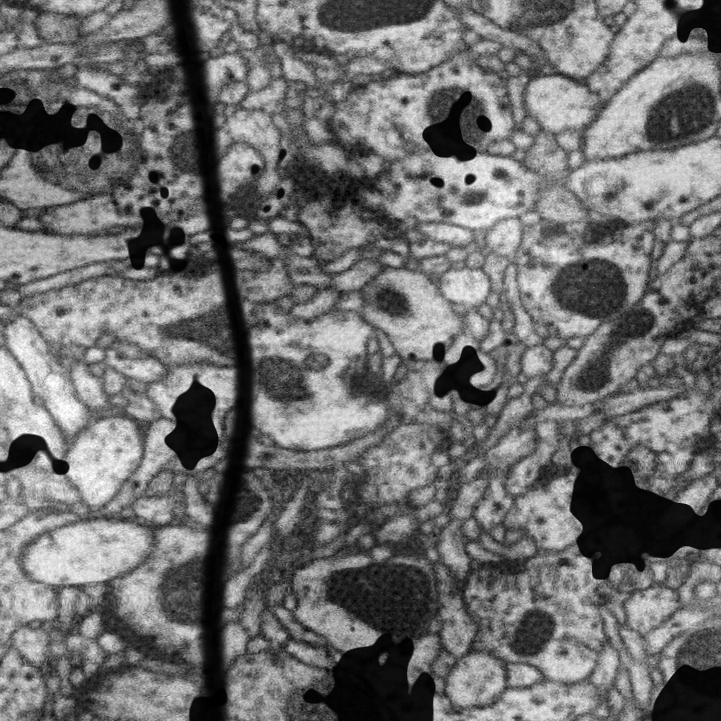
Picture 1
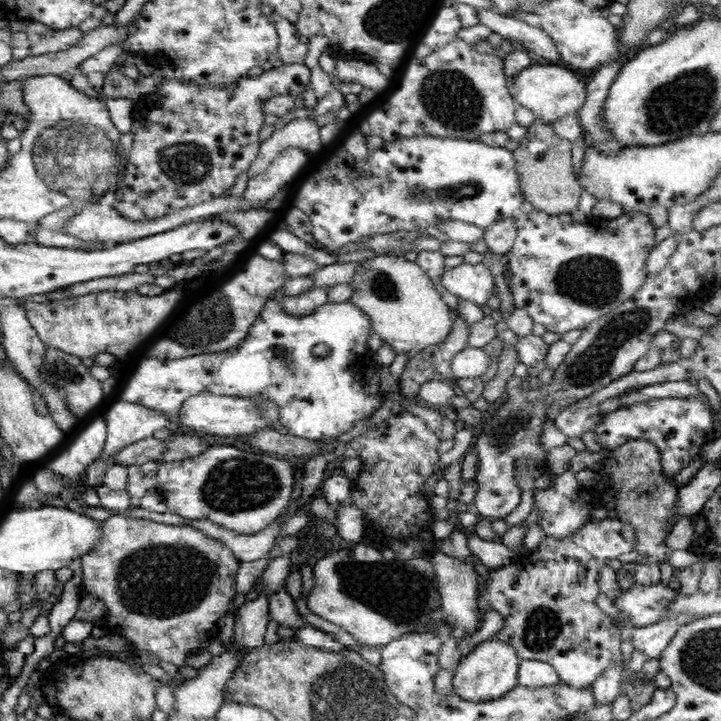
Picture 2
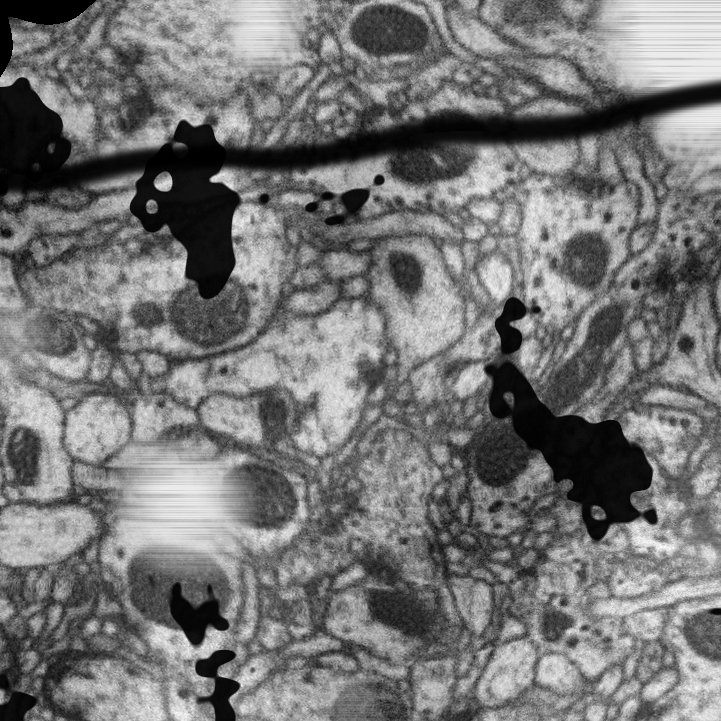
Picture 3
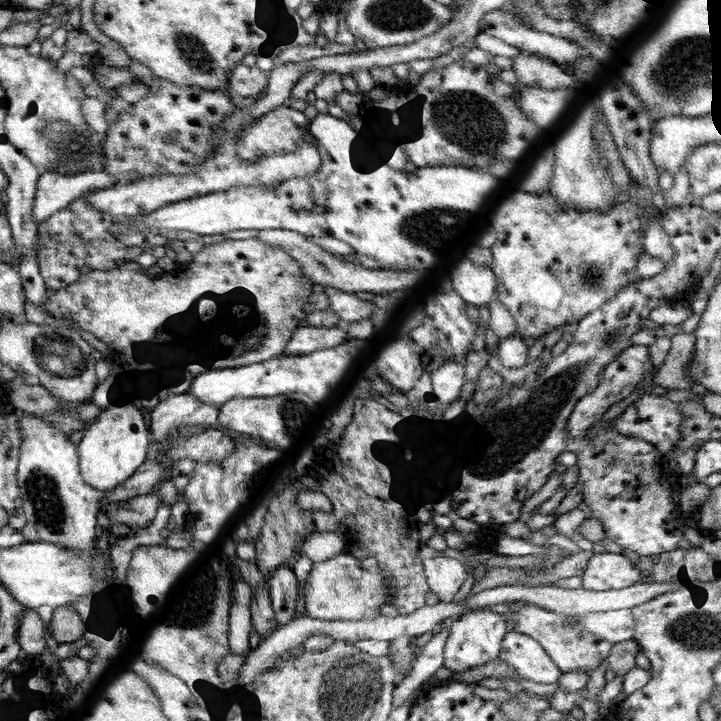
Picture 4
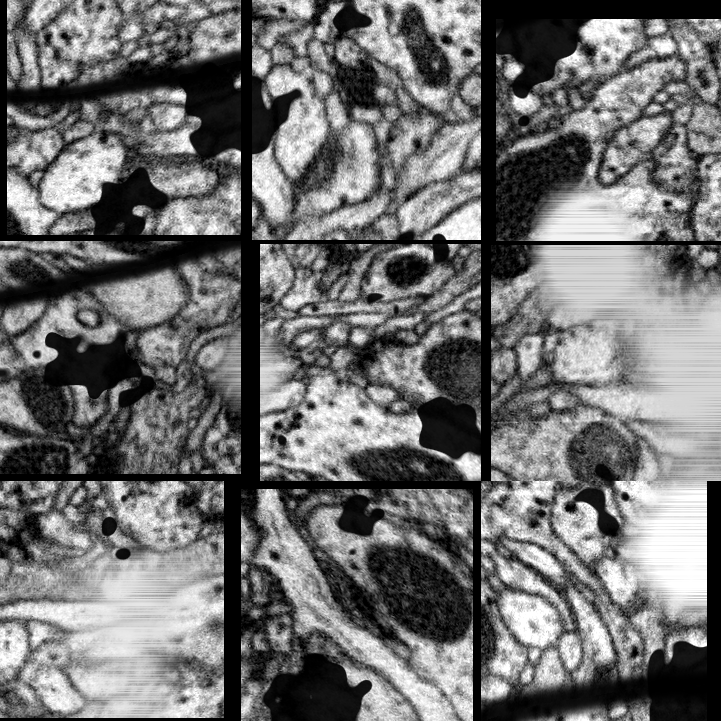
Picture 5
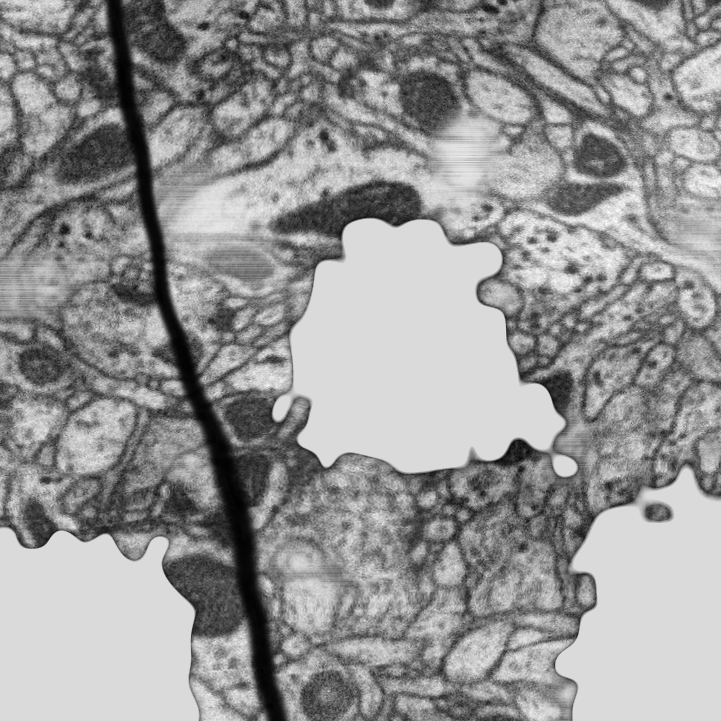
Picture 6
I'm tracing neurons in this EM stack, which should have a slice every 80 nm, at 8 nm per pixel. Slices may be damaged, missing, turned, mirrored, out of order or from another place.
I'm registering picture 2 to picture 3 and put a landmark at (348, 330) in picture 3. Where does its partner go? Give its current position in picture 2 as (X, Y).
(330, 330)

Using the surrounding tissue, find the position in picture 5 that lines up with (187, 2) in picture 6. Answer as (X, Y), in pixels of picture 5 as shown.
(445, 17)

